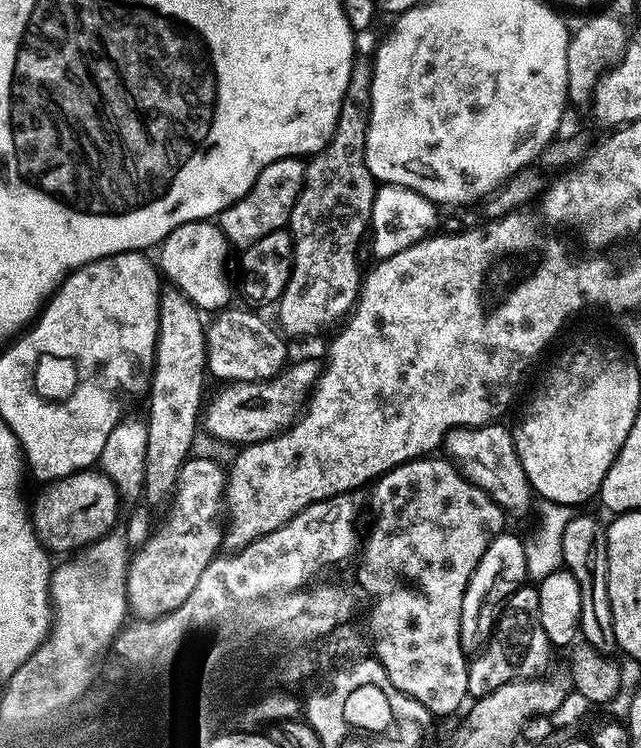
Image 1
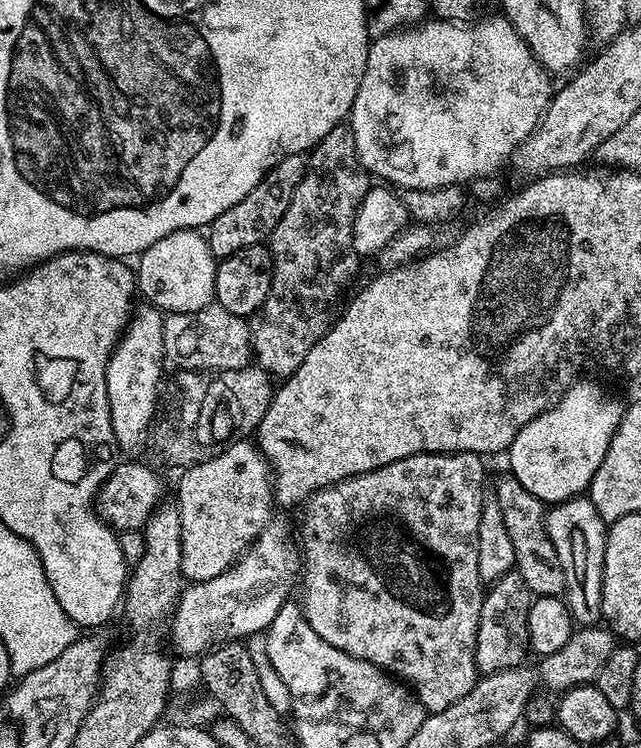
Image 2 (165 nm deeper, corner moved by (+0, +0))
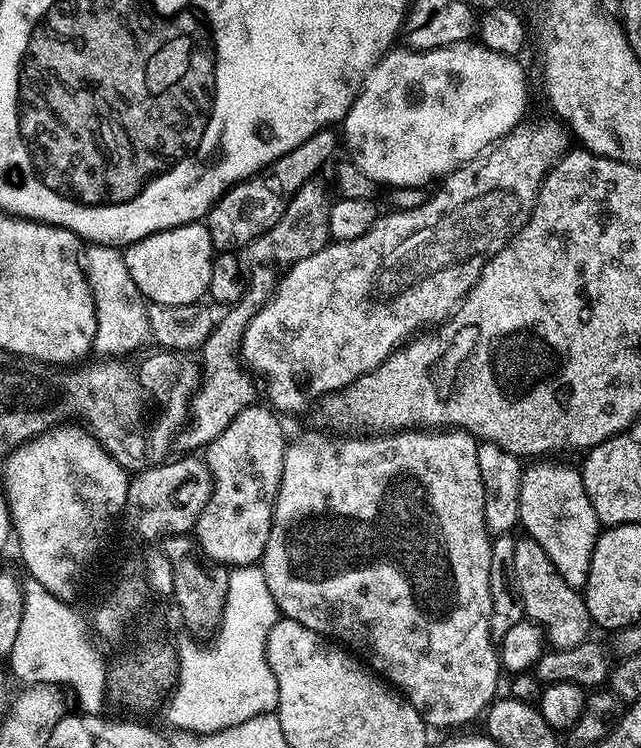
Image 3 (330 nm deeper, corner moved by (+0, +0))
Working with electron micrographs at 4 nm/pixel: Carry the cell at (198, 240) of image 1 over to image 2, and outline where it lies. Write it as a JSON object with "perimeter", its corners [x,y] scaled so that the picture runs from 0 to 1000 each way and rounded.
{"perimeter":[[[284,305],[259,318],[246,318],[246,324],[217,338],[217,348],[218,354],[209,358],[217,394],[251,417],[306,416],[332,405],[340,348],[332,342],[323,320],[310,309]]]}

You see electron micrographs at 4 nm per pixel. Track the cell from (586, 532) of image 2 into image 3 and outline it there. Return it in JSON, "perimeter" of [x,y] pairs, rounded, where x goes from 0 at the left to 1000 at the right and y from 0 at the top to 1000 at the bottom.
{"perimeter":[[[836,618],[828,623],[819,624],[817,638],[814,639],[814,655],[811,656],[811,701],[819,706],[822,715],[839,725],[839,730],[846,730],[846,735],[852,735],[852,741],[858,741],[858,751],[864,751],[864,757],[871,762],[871,767],[877,767],[877,773],[889,785],[905,789],[917,778],[917,763],[920,762],[920,751],[927,741],[927,730],[930,729],[930,718],[939,710],[936,695],[927,687],[927,676],[920,676],[920,666],[914,660],[914,650],[911,648],[911,639],[903,624],[883,626],[874,620],[849,620],[855,618]]]}

